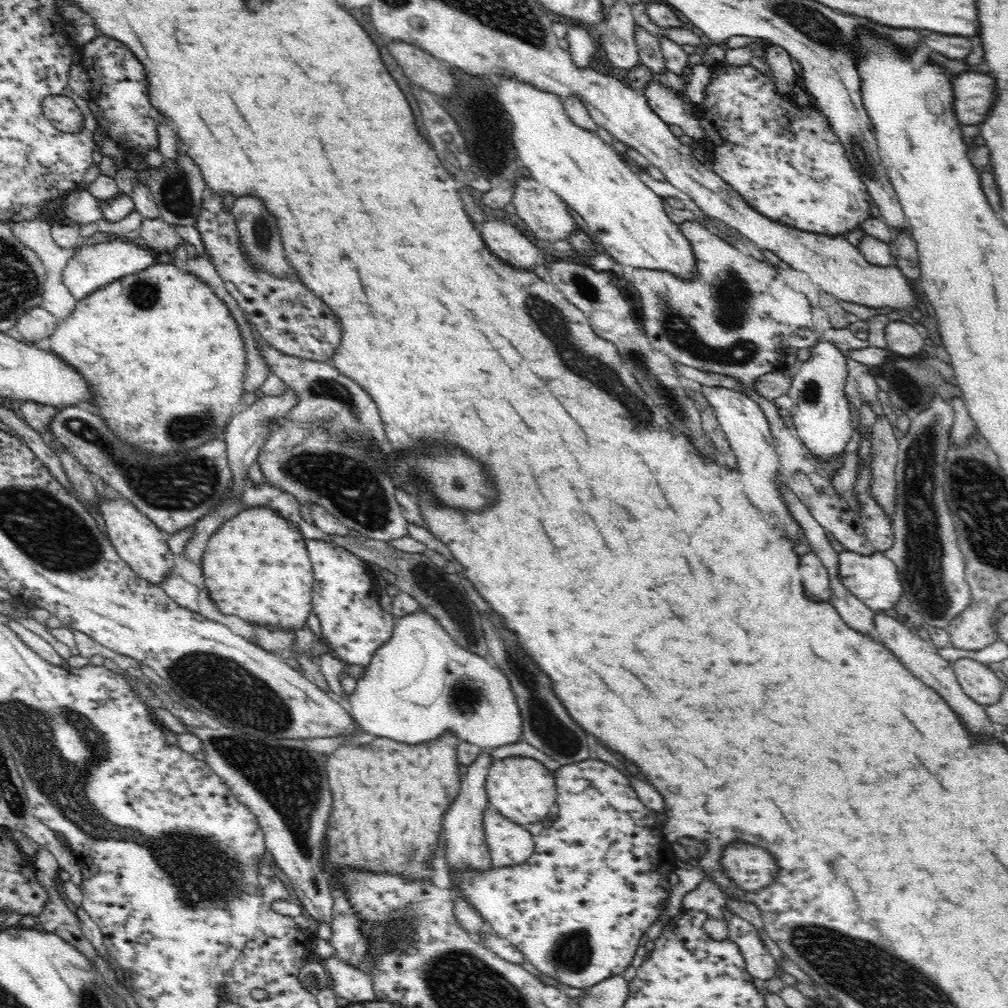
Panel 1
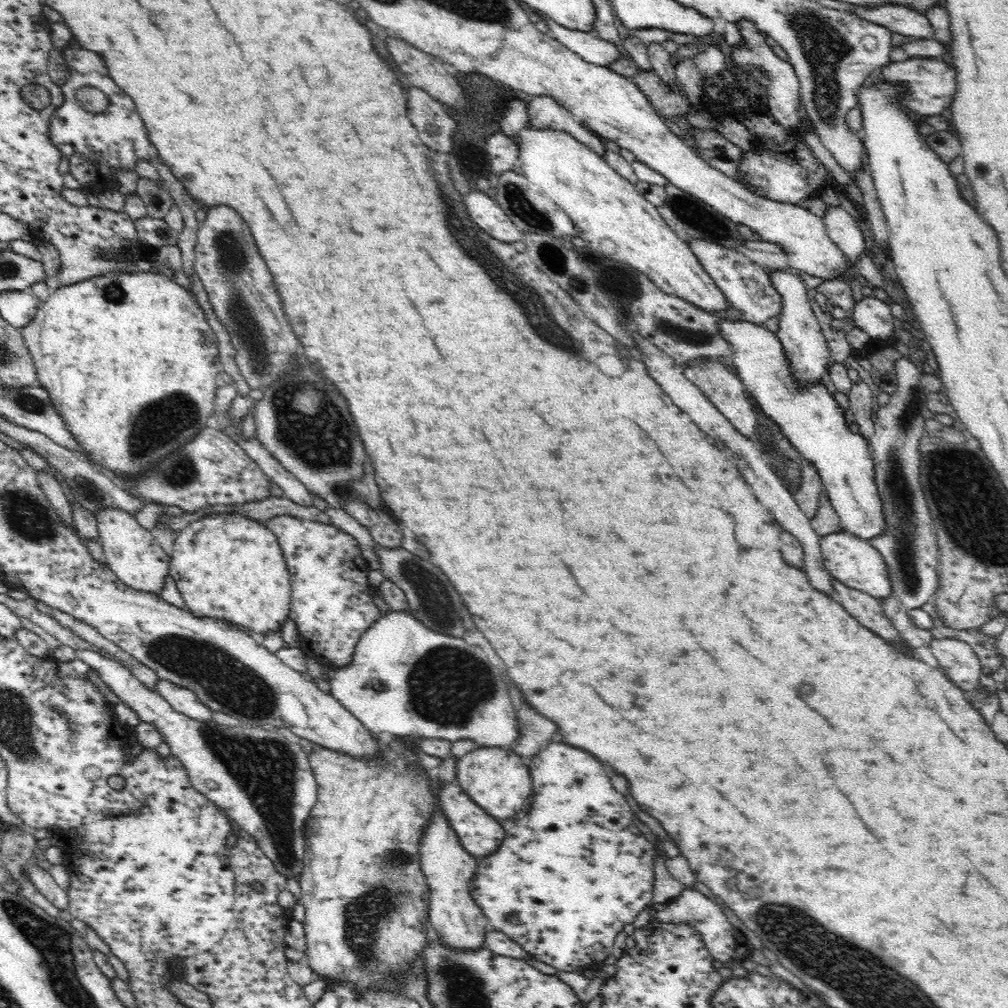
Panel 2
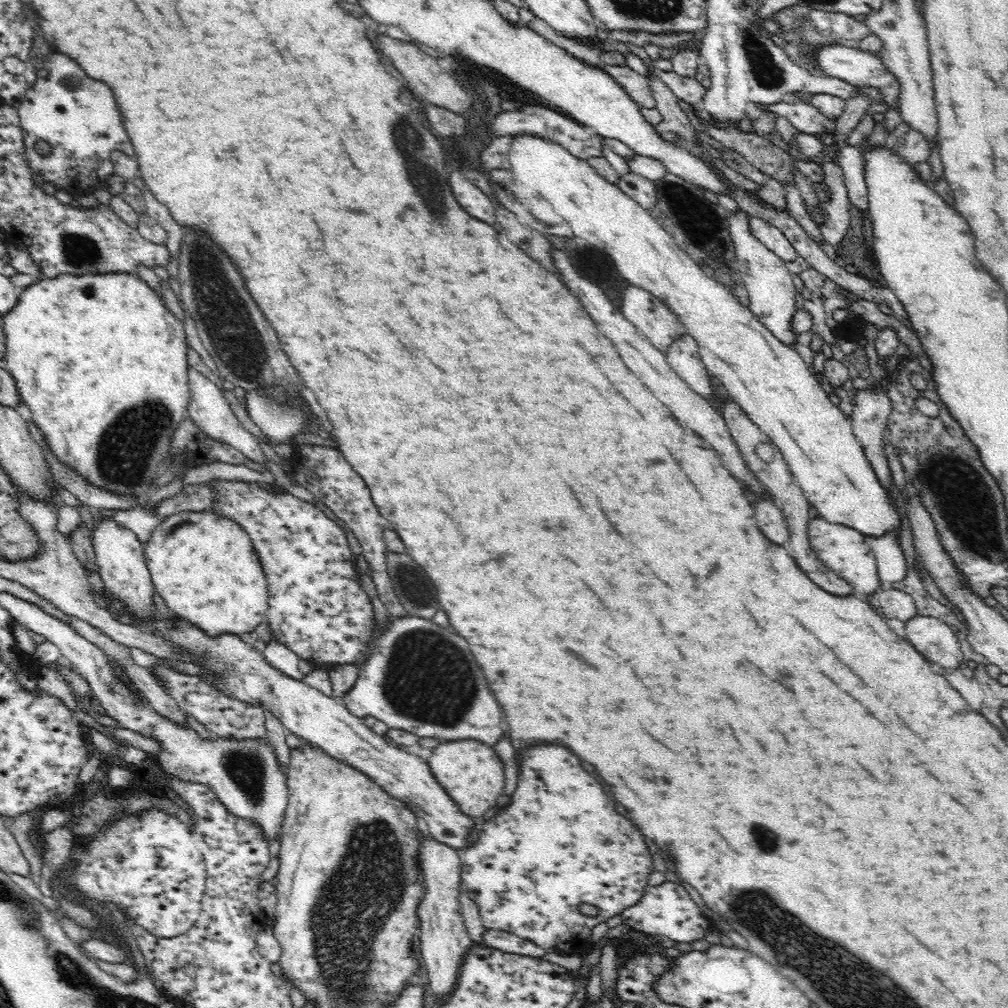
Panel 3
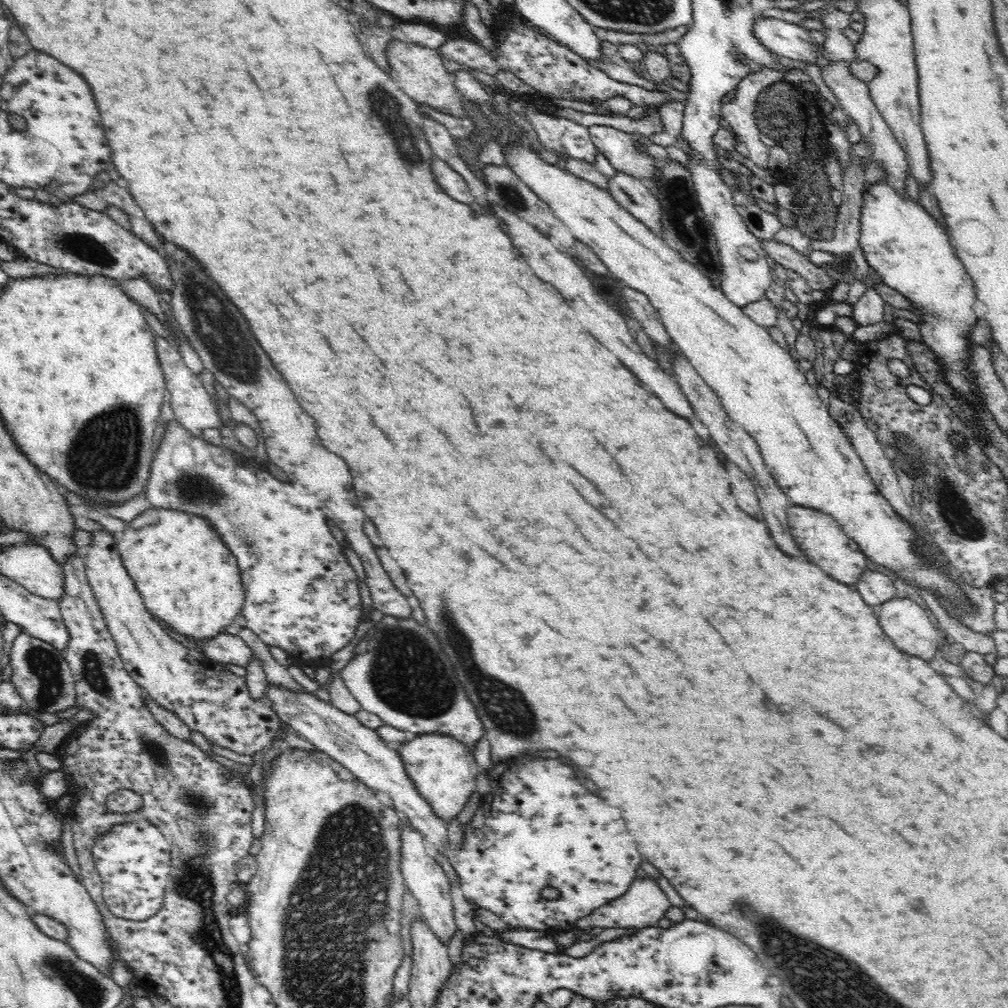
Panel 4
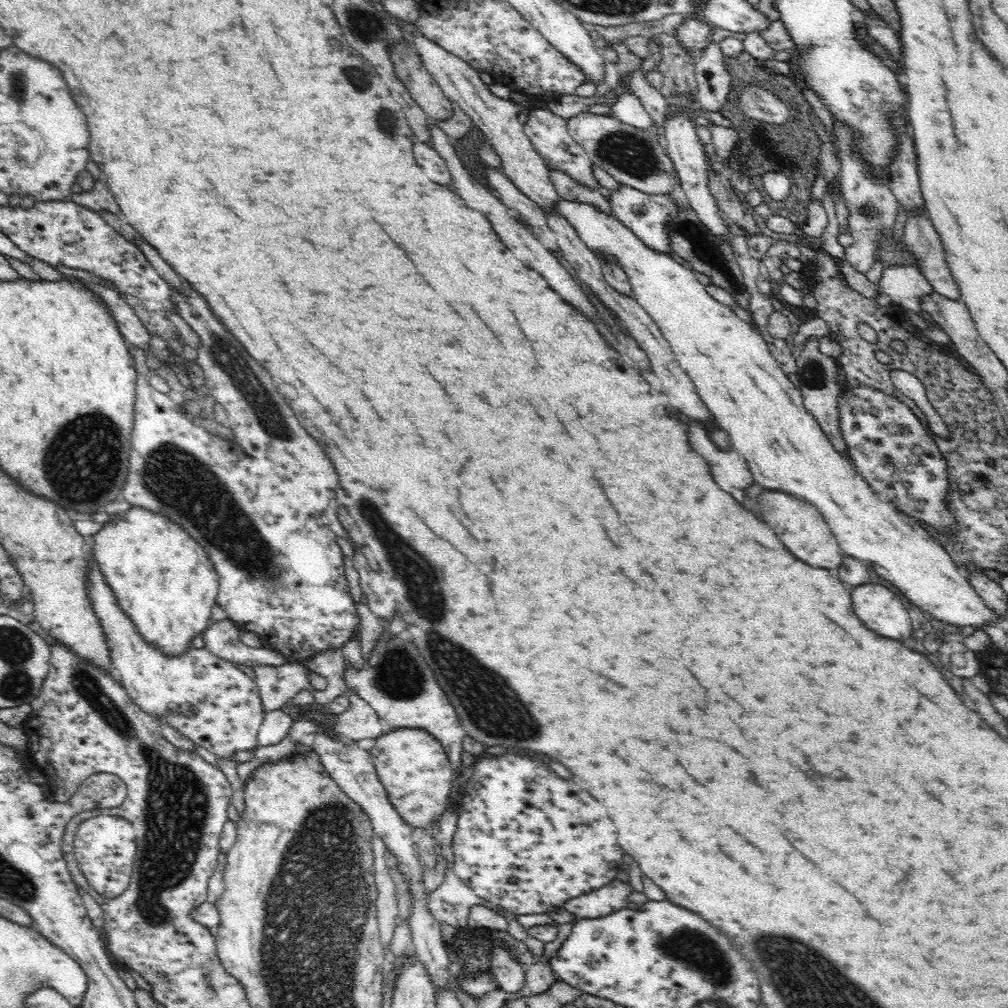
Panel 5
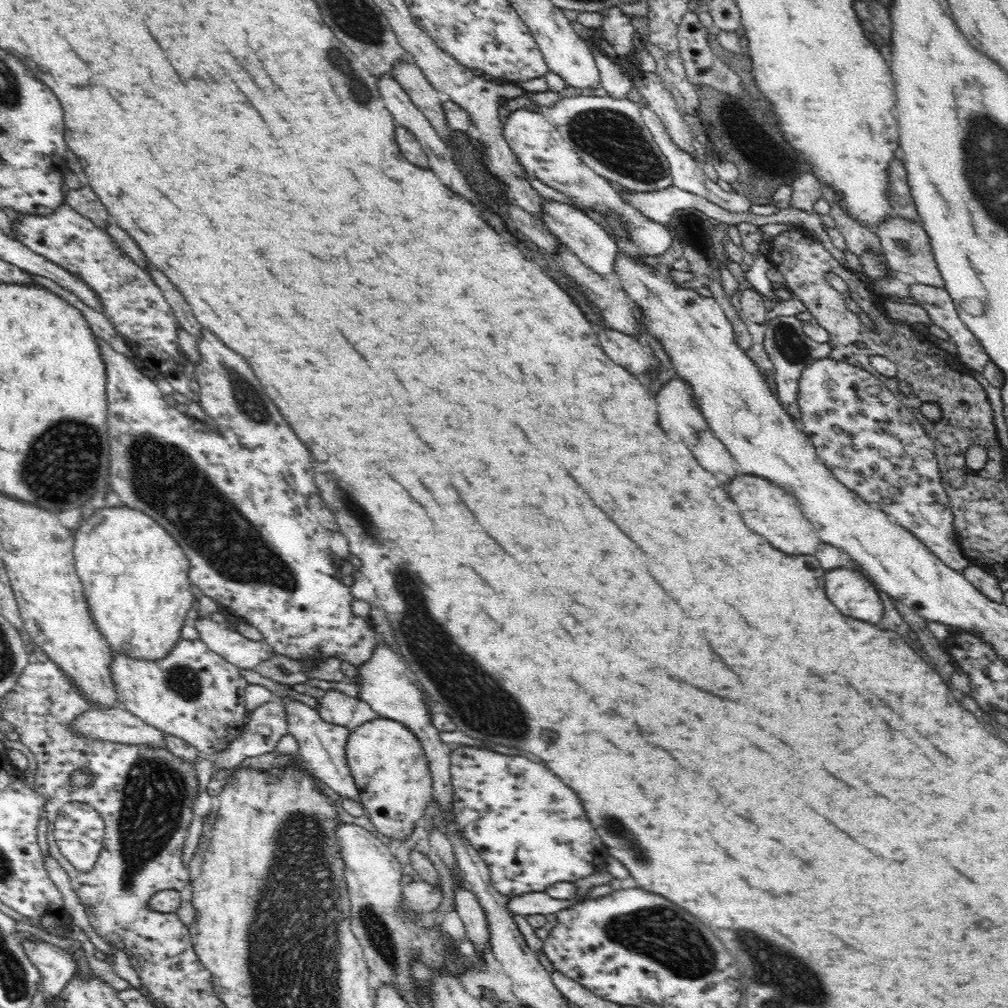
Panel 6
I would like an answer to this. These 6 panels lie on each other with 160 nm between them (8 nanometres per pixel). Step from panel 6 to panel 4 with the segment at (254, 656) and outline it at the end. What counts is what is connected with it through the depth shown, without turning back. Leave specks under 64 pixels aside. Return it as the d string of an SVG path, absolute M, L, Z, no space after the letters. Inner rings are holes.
M237 634L218 635L213 639L196 641L183 639L183 643L196 649L197 654L208 656L213 662L245 667L253 658L252 649Z

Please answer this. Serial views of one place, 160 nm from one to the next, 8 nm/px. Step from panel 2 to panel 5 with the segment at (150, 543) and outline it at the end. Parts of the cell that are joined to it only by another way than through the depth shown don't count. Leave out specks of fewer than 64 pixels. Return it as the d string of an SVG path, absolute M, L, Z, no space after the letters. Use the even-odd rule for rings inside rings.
M90 558L90 564L88 564L87 570L88 580L87 588L90 591L91 600L94 602L95 612L98 614L99 620L102 622L104 635L107 636L108 648L110 651L111 661L113 667L116 670L116 675L118 681L121 683L121 686L125 689L126 694L129 696L129 699L132 700L141 711L145 714L148 714L150 717L155 719L160 719L160 721L166 721L170 726L176 728L180 731L182 735L188 738L195 746L203 746L206 750L210 750L212 754L215 754L217 758L231 758L236 752L240 750L252 750L258 746L258 736L261 729L261 725L264 721L264 702L262 702L262 695L258 685L250 679L244 672L240 671L232 662L228 662L225 658L220 658L211 652L210 649L205 648L203 653L187 653L176 656L168 656L163 652L160 652L155 646L152 646L137 629L137 626L132 622L132 619L121 609L119 605L119 600L116 598L114 591L110 588L110 585L105 579L104 573L100 570L97 562L92 562Z

